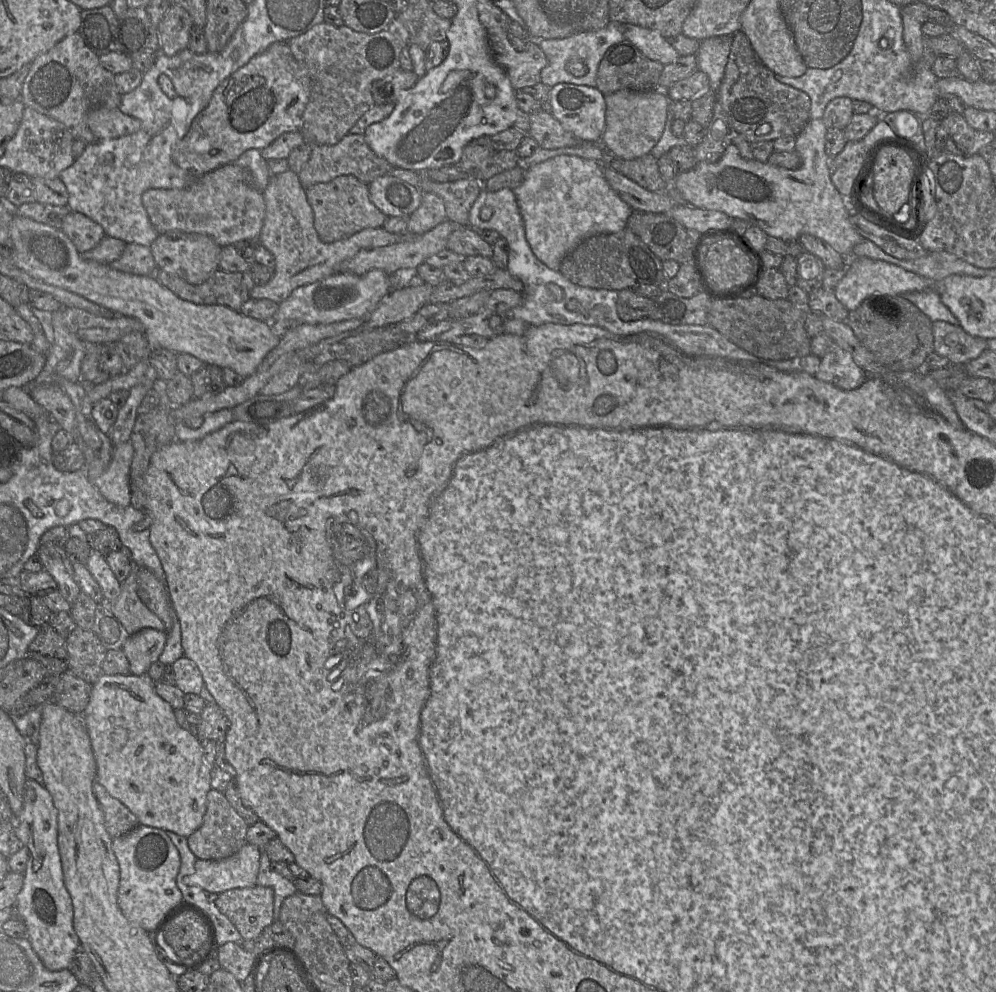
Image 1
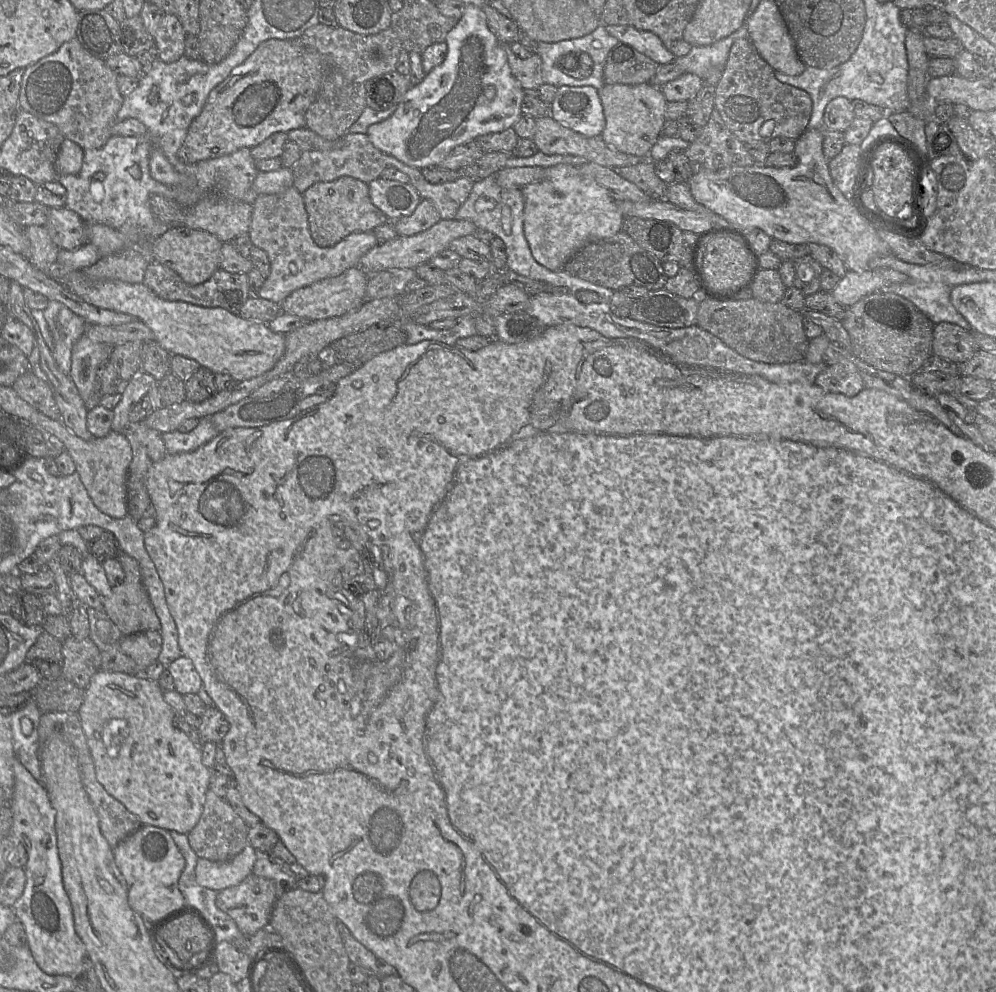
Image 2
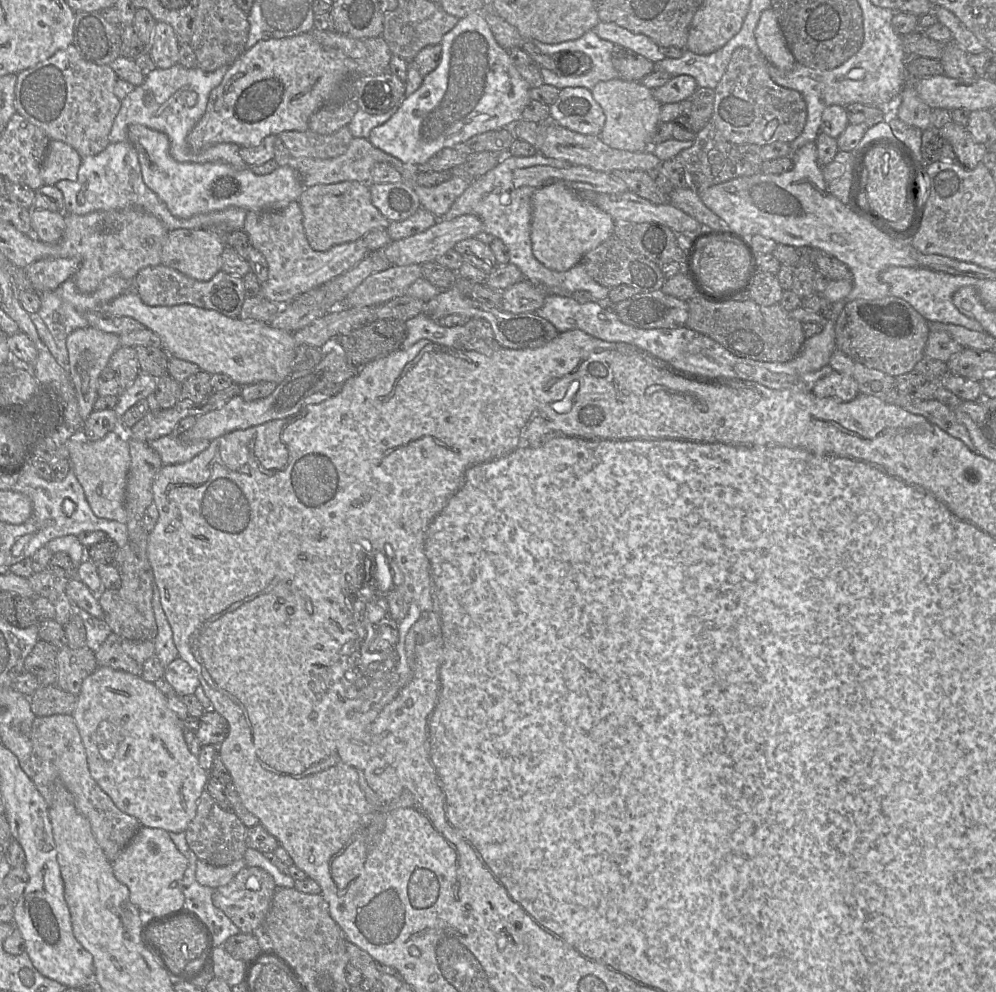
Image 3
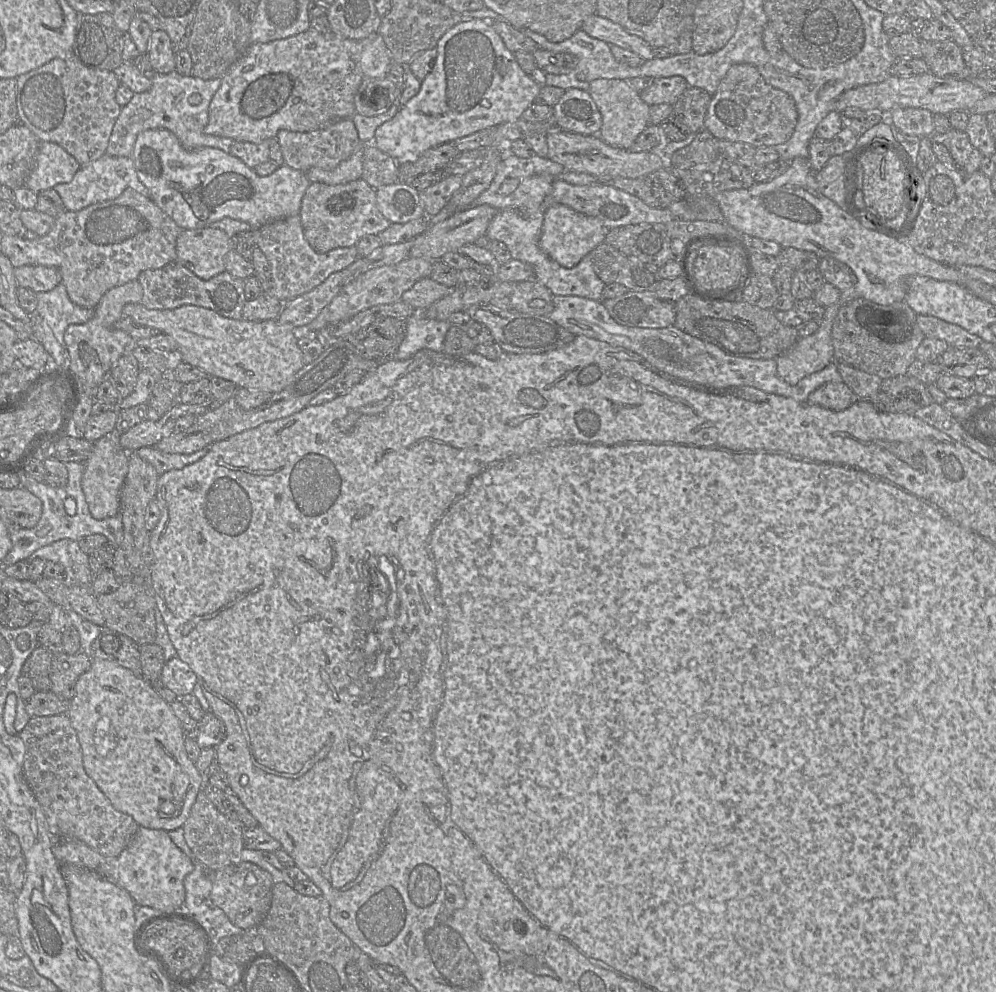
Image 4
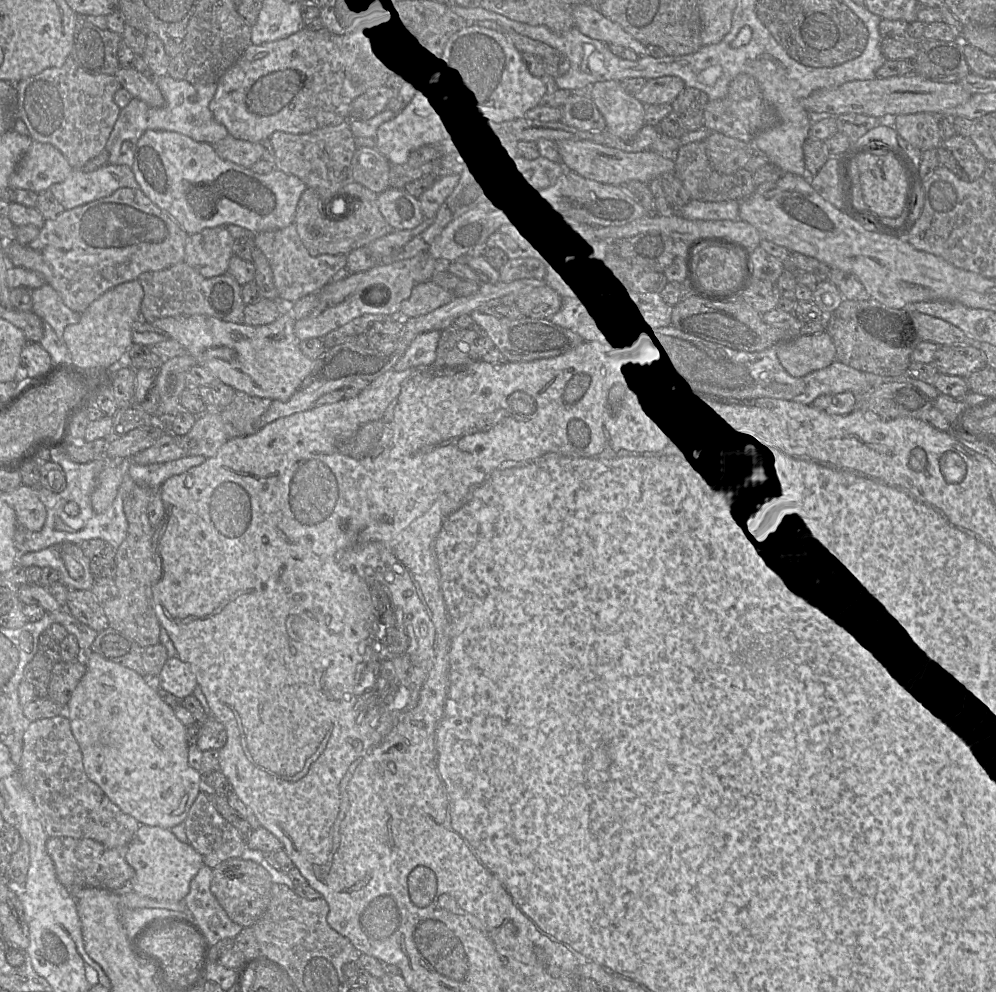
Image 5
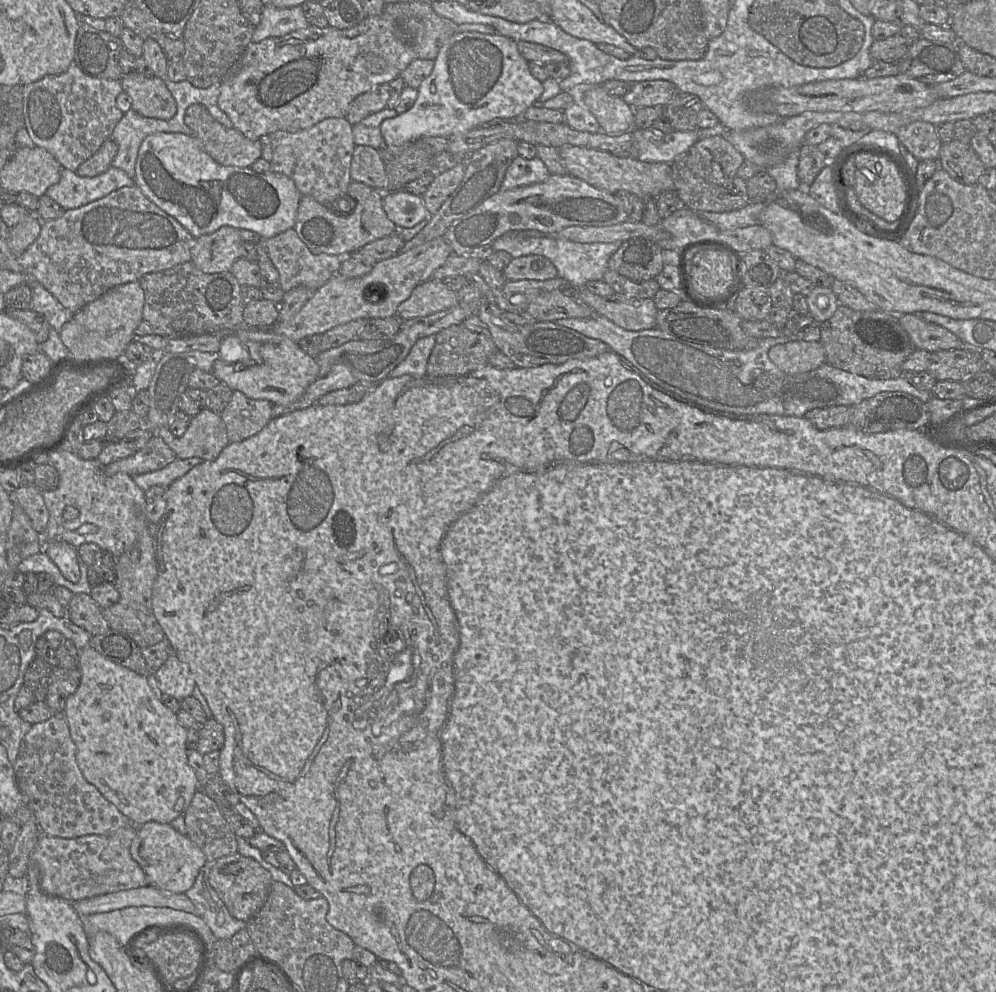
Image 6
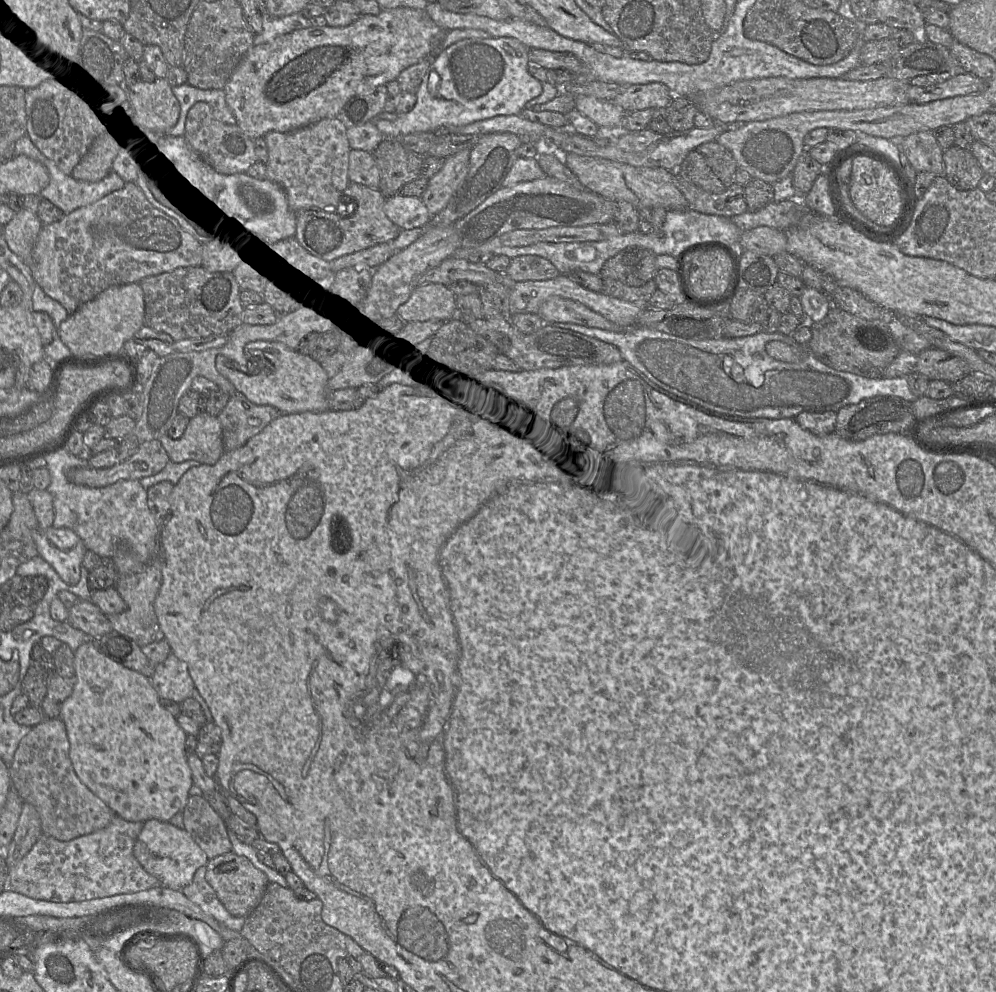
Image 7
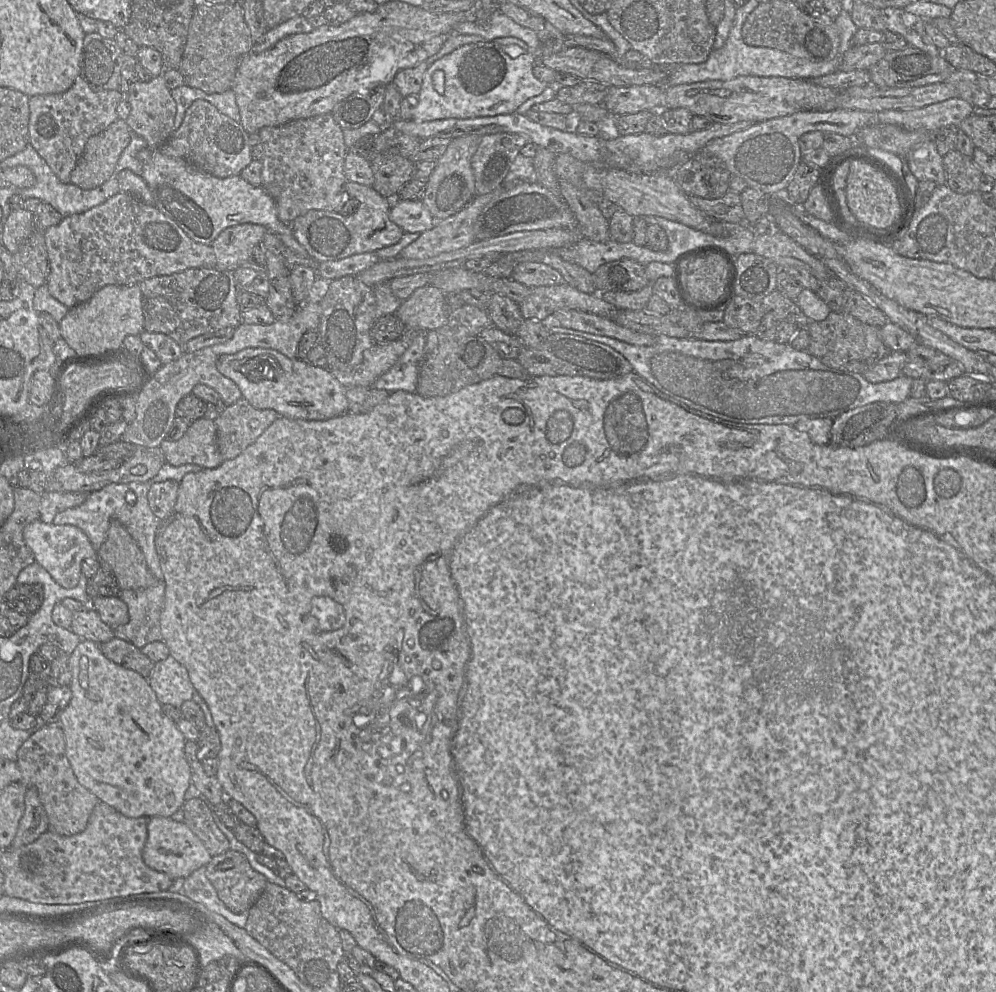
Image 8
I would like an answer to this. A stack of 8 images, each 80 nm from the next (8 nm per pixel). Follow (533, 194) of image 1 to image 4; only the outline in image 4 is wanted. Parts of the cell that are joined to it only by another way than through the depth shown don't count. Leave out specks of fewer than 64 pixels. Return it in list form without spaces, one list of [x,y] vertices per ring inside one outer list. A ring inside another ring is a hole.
[[[553,204],[544,211],[539,247],[560,266],[572,268],[605,242],[608,232],[609,229],[599,219],[576,212],[563,204]]]

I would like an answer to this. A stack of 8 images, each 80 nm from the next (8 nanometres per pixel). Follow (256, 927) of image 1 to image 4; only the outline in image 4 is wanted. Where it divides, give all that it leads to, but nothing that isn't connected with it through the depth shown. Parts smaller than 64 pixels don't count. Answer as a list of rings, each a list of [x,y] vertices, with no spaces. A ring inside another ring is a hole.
[[[240,861],[214,872],[211,899],[225,912],[232,924],[247,930],[257,927],[267,915],[271,906],[273,886],[273,878],[268,871],[254,863]]]

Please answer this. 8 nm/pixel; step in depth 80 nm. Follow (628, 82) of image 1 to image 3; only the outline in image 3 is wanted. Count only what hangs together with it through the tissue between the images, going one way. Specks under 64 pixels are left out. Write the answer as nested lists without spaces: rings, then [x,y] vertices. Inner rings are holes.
[[[614,45],[611,61],[619,79],[639,82],[654,71],[654,63],[623,46]]]

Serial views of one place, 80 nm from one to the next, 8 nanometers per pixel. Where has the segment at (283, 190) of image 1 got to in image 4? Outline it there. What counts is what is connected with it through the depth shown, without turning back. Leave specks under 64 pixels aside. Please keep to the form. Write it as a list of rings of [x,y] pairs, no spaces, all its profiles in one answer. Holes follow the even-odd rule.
[[[300,214],[267,223],[253,230],[254,247],[263,252],[271,269],[272,288],[268,293],[281,302],[310,292],[331,274],[349,267],[359,258],[356,246],[336,248],[326,253],[314,251],[304,237]]]

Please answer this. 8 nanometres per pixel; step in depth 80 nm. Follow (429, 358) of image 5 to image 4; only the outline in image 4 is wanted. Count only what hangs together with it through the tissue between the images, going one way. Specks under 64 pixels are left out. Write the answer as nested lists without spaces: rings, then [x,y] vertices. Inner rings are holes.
[[[425,311],[415,312],[405,320],[406,334],[395,359],[406,360],[421,350],[442,352],[443,343],[451,324],[446,320],[426,317]]]

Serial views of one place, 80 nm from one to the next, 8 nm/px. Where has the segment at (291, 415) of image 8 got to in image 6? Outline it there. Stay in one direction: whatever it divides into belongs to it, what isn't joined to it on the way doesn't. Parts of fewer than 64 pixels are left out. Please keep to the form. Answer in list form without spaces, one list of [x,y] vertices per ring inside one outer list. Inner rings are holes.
[[[245,325],[232,330],[246,346],[254,366],[228,363],[220,358],[213,364],[212,374],[233,391],[242,392],[255,400],[269,400],[273,405],[288,405],[297,401],[306,389],[319,377],[319,366],[314,357],[302,351],[296,342],[272,330],[249,328]]]

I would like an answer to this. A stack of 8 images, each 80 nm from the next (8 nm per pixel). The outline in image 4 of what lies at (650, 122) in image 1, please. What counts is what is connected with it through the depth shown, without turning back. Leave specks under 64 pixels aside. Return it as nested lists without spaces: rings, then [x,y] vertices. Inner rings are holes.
[[[602,78],[593,80],[590,83],[588,93],[602,115],[602,127],[597,135],[610,146],[629,149],[641,132],[649,125],[650,106],[624,80]]]

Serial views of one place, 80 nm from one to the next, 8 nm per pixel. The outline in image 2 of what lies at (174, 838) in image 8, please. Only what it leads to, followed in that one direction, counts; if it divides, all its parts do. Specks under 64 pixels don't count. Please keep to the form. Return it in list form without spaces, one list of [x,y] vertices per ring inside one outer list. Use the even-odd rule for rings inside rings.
[[[142,825],[118,843],[113,849],[117,867],[127,884],[130,907],[149,924],[185,907],[179,889],[179,878],[185,868],[185,859],[169,831],[164,828]]]

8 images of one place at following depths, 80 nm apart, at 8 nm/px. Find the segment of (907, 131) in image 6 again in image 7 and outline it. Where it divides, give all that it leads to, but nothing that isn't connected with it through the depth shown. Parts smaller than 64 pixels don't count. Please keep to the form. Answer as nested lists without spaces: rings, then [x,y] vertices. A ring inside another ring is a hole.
[[[933,131],[916,132],[895,141],[899,141],[909,163],[917,172],[931,172],[935,176],[945,176],[943,150]]]

